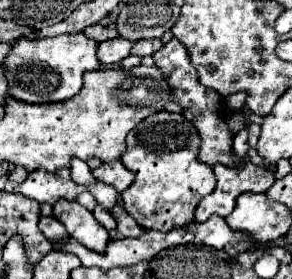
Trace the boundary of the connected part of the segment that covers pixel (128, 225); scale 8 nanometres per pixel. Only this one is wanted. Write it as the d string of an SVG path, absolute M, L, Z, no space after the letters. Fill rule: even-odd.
M120 206L114 208L112 216L114 216L114 220L118 222L118 234L120 234L122 238L134 238L134 236L140 236L140 234L144 232L144 228L138 226L136 220L132 220L130 214L124 212Z

